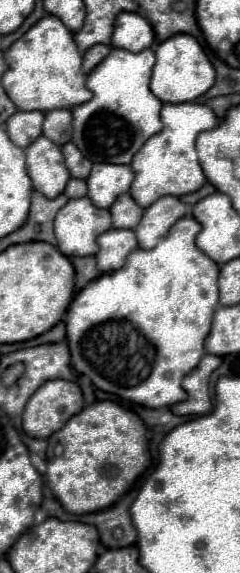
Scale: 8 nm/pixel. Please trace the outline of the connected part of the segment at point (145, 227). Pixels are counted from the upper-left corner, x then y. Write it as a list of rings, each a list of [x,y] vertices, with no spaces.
[[[172,195],[160,197],[154,205],[150,205],[144,211],[142,221],[134,229],[138,245],[142,249],[152,249],[156,241],[168,233],[170,225],[174,225],[174,221],[178,221],[184,215],[186,215],[186,205],[178,197]]]

